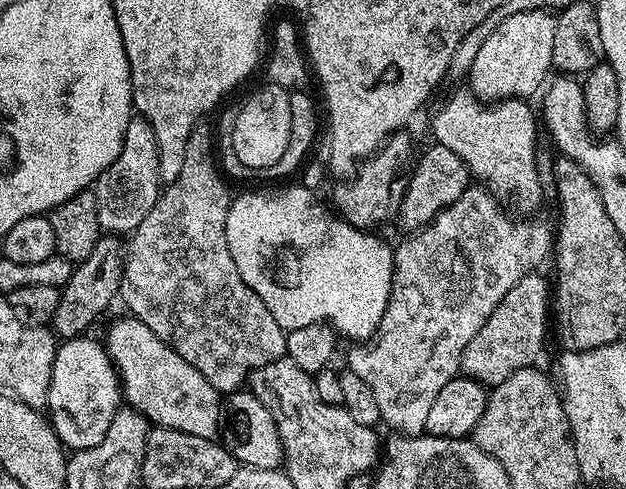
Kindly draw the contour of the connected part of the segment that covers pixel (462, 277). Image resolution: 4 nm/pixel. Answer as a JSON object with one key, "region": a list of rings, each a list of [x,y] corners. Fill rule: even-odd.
{"region":[[[482,184],[468,185],[467,190],[454,202],[453,205],[445,207],[428,226],[422,230],[407,236],[400,246],[394,247],[395,251],[395,275],[393,276],[393,284],[391,285],[391,295],[389,296],[389,304],[385,308],[385,316],[379,325],[379,331],[376,332],[374,338],[370,339],[366,344],[355,344],[350,348],[347,354],[346,369],[350,373],[361,376],[361,380],[365,380],[365,384],[369,384],[369,388],[373,388],[373,396],[377,396],[377,404],[379,405],[379,417],[384,423],[388,422],[392,426],[392,431],[398,432],[403,436],[414,436],[422,434],[425,430],[425,419],[429,417],[429,411],[433,400],[437,400],[441,388],[445,388],[445,384],[449,384],[449,380],[453,380],[460,373],[463,364],[463,353],[469,344],[469,340],[473,340],[473,336],[477,336],[477,332],[481,332],[481,324],[485,324],[485,320],[489,320],[489,316],[493,316],[493,308],[497,308],[497,304],[501,304],[501,300],[505,300],[505,292],[509,292],[509,288],[513,288],[513,284],[517,284],[517,280],[521,280],[523,274],[529,274],[540,269],[539,265],[543,261],[548,261],[549,255],[553,250],[553,230],[549,225],[539,219],[539,216],[528,217],[528,222],[510,222],[503,215],[503,210],[499,207],[500,199],[492,194],[486,186]]]}

